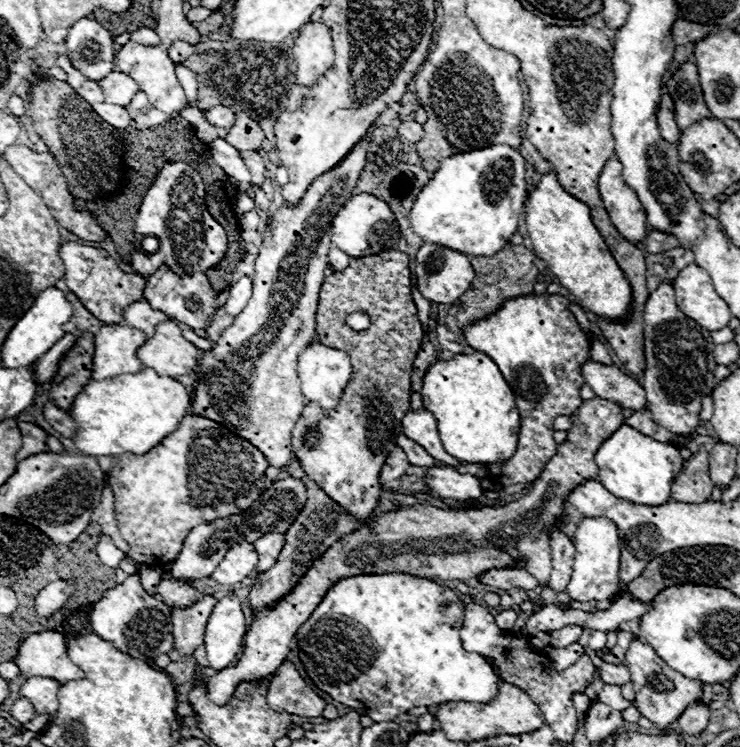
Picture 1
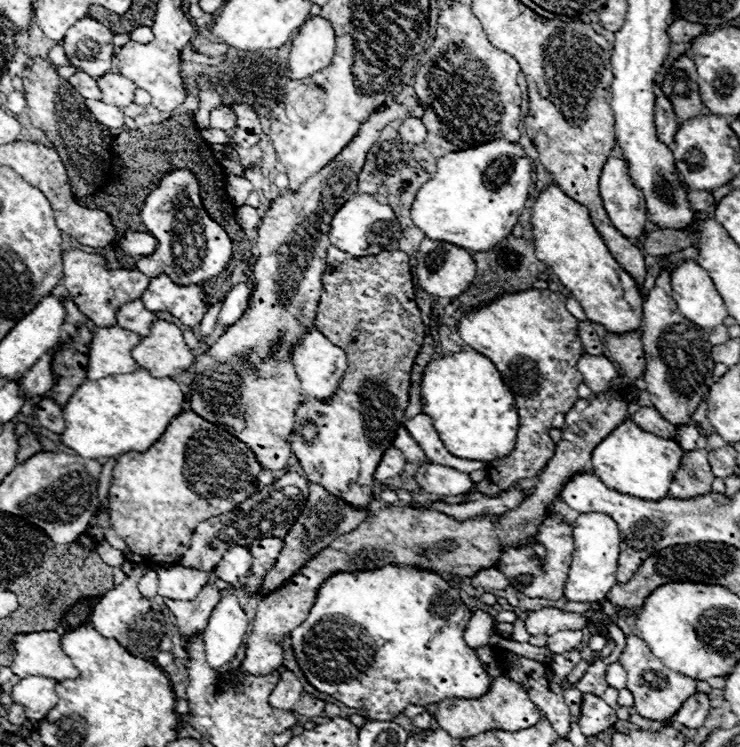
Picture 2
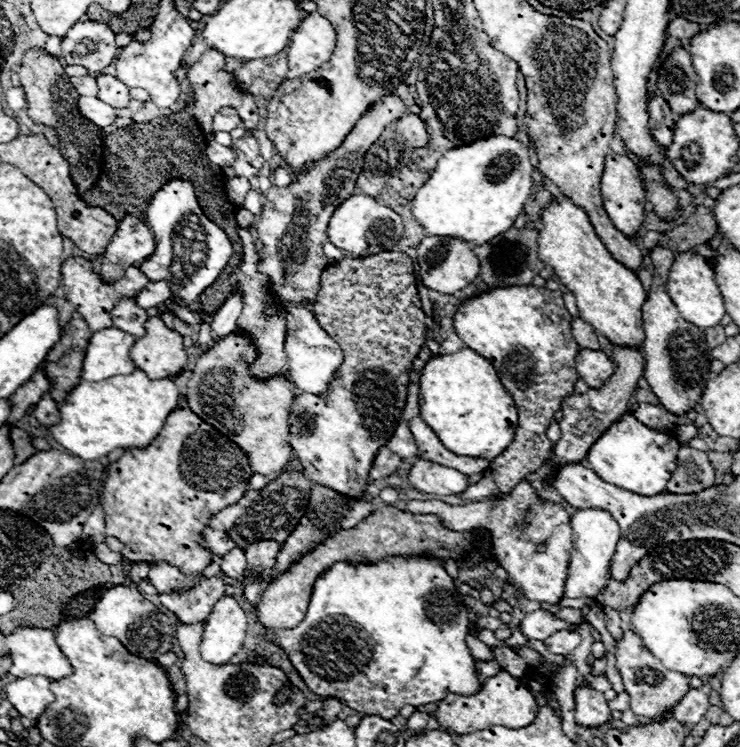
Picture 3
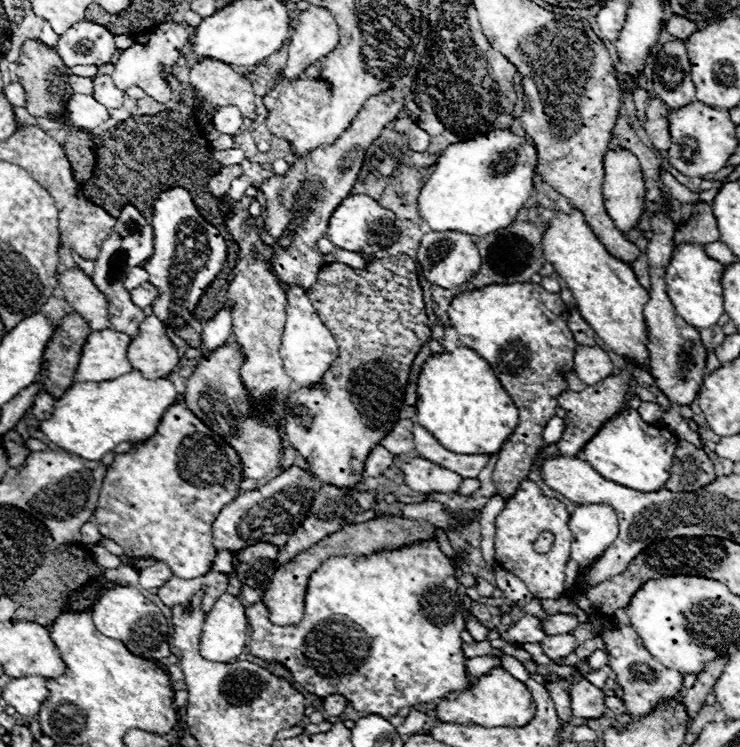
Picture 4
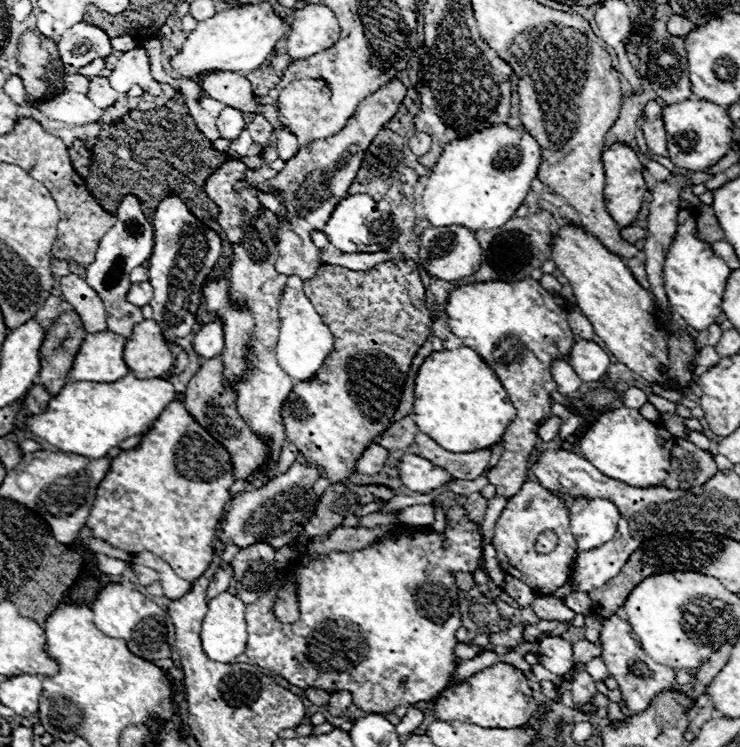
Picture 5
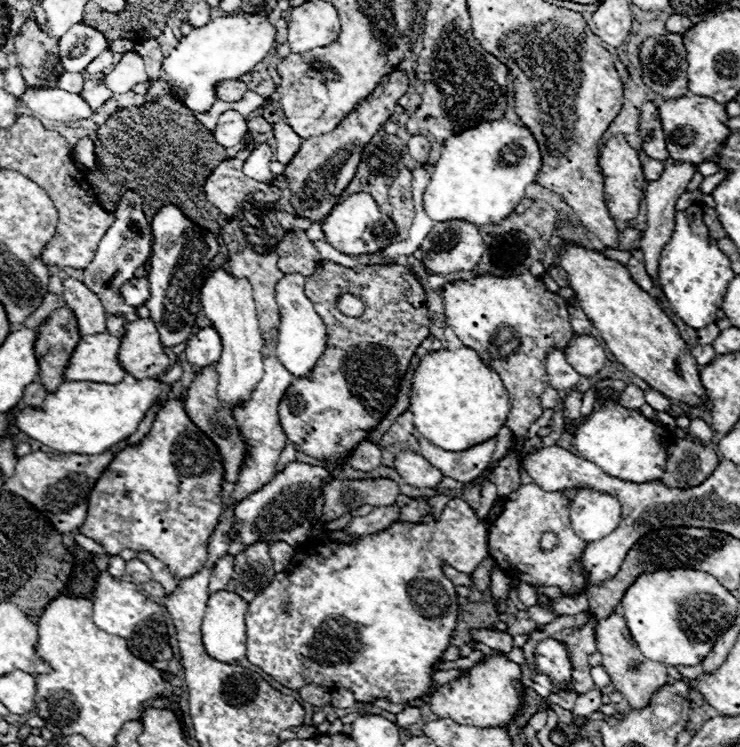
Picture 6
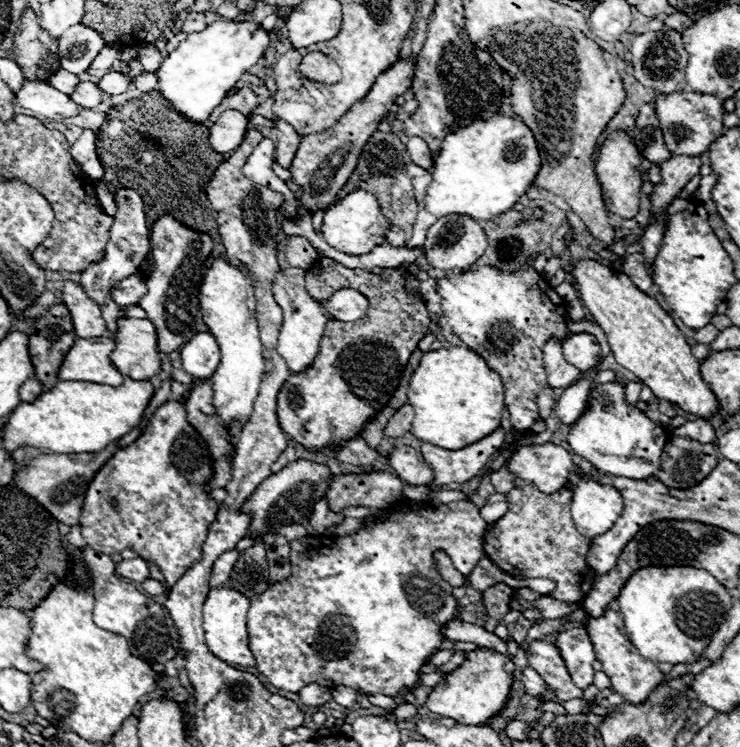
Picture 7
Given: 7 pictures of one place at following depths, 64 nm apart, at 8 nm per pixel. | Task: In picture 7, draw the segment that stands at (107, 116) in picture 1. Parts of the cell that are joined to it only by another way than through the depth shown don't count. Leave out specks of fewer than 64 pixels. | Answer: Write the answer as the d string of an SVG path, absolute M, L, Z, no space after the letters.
M24 80L22 90L16 92L16 102L22 108L28 108L52 120L74 118L84 110L68 94L48 86L46 82L30 82L30 80Z

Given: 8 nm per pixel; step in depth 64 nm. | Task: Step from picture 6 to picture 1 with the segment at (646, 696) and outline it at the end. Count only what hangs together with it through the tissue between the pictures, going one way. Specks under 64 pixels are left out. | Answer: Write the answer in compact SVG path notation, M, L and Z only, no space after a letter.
M636 640L626 652L626 668L630 670L630 678L634 680L636 690L636 708L638 712L654 722L660 730L668 730L688 706L700 702L702 698L702 684L696 680L688 680L686 676L680 676L680 672L668 668L660 656L656 656L654 648Z

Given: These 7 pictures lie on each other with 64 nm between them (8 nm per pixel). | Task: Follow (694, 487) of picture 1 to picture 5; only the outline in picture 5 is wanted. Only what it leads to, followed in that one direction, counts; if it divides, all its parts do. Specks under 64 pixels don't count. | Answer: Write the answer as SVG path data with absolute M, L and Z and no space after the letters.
M676 440L664 486L670 490L690 490L708 482L716 472L718 468L712 460L712 452L706 452L688 440Z

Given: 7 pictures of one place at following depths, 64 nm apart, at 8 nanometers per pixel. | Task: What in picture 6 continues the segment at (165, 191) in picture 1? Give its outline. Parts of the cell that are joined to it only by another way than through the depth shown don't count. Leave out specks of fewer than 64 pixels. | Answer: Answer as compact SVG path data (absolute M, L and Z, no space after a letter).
M166 204L156 212L152 220L152 256L150 256L150 298L146 306L150 320L156 324L164 346L176 346L190 338L196 326L196 312L200 310L200 288L204 284L202 274L218 254L218 240L206 228L192 224L180 208Z

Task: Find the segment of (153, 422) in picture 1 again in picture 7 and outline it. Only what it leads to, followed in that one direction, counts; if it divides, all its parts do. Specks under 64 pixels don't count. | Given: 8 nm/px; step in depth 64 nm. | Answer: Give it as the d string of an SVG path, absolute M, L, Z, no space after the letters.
M124 378L120 388L108 388L106 384L92 382L58 382L52 390L44 392L40 400L32 404L20 404L16 412L8 418L2 428L4 450L14 452L20 446L32 444L38 448L48 448L56 454L80 454L80 452L100 452L110 442L116 442L124 434L132 432L154 396L154 384Z

